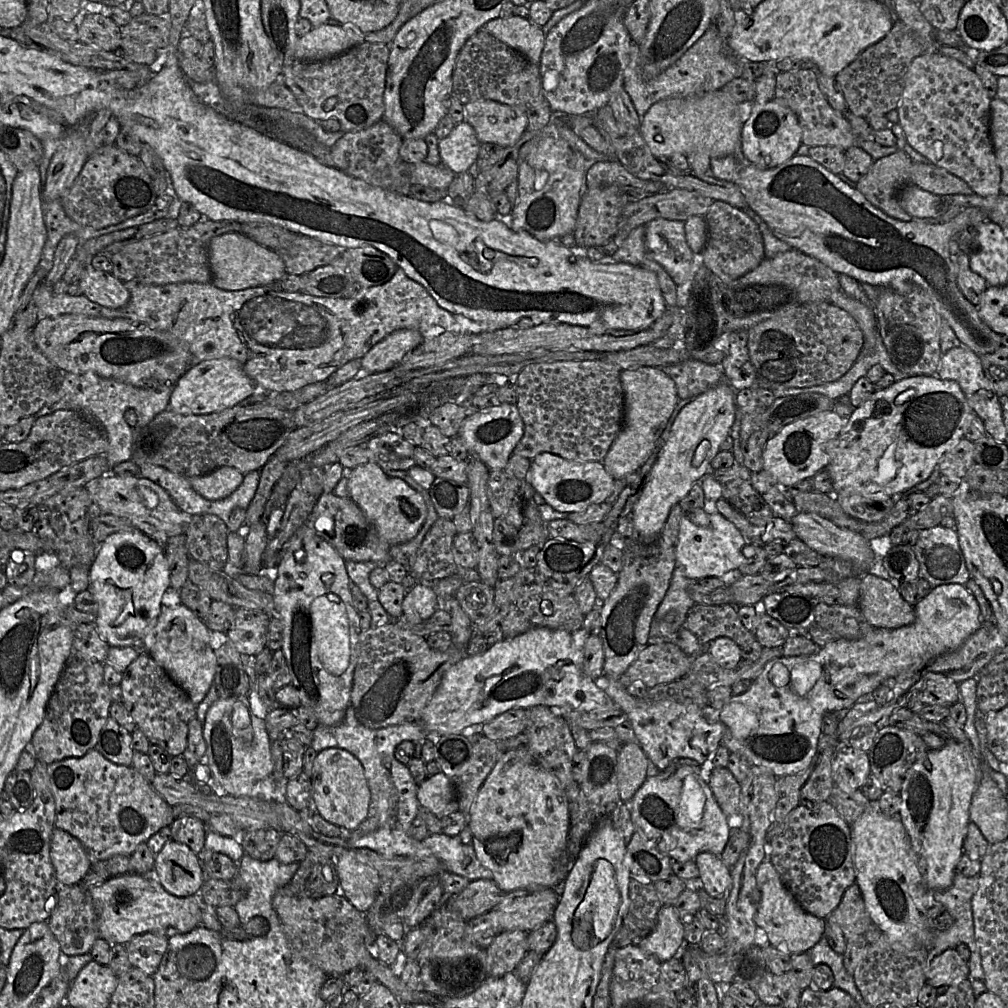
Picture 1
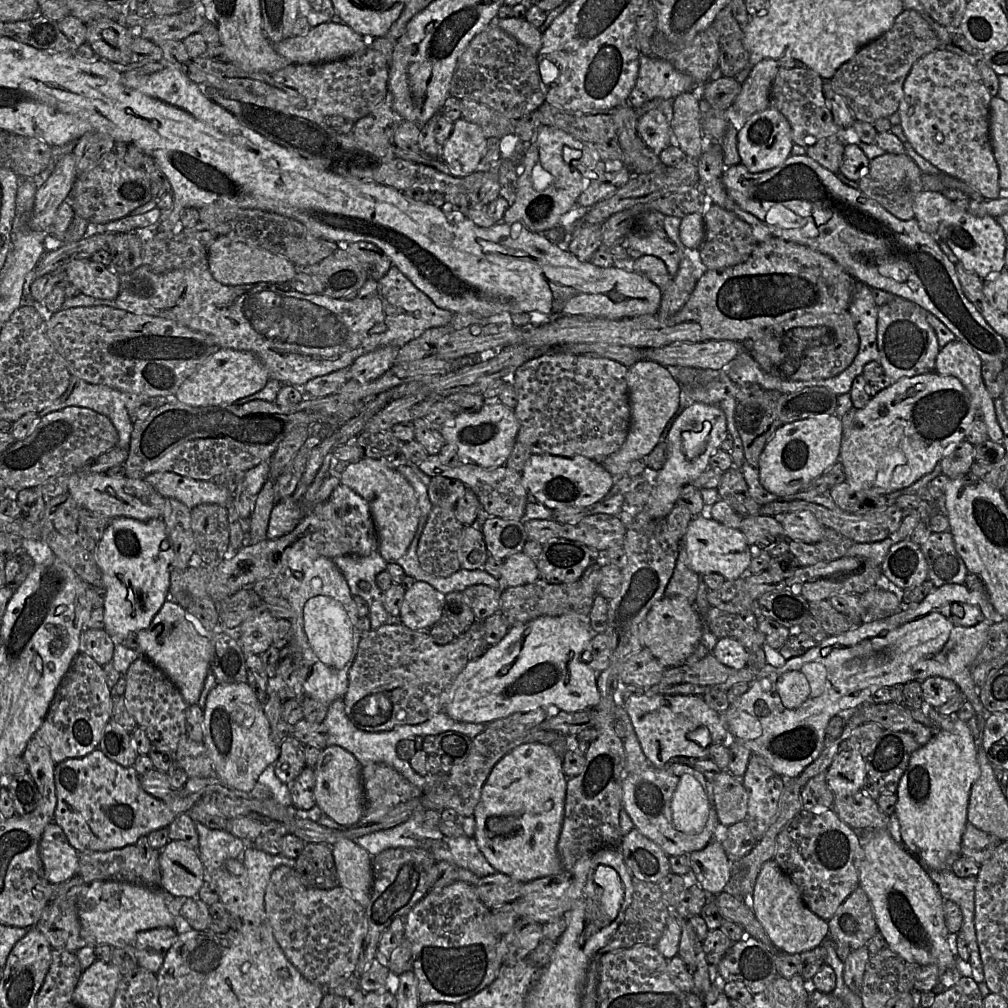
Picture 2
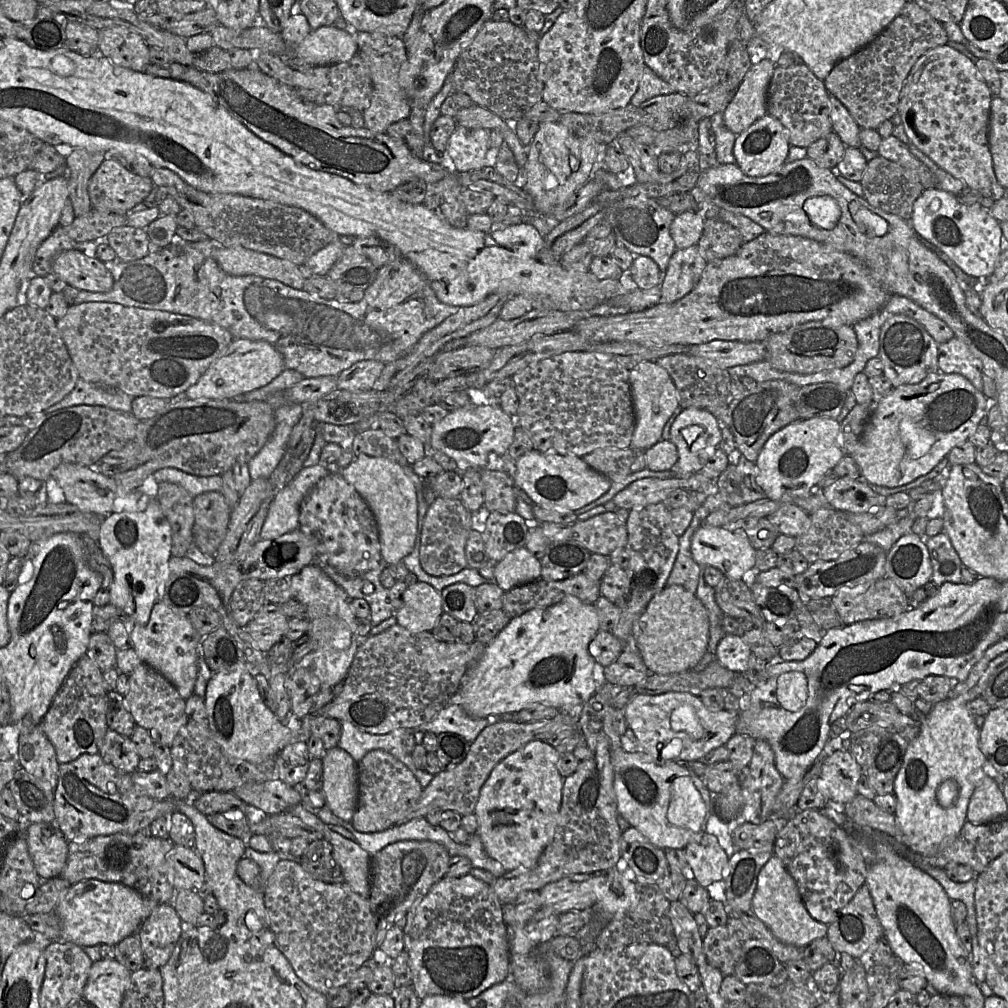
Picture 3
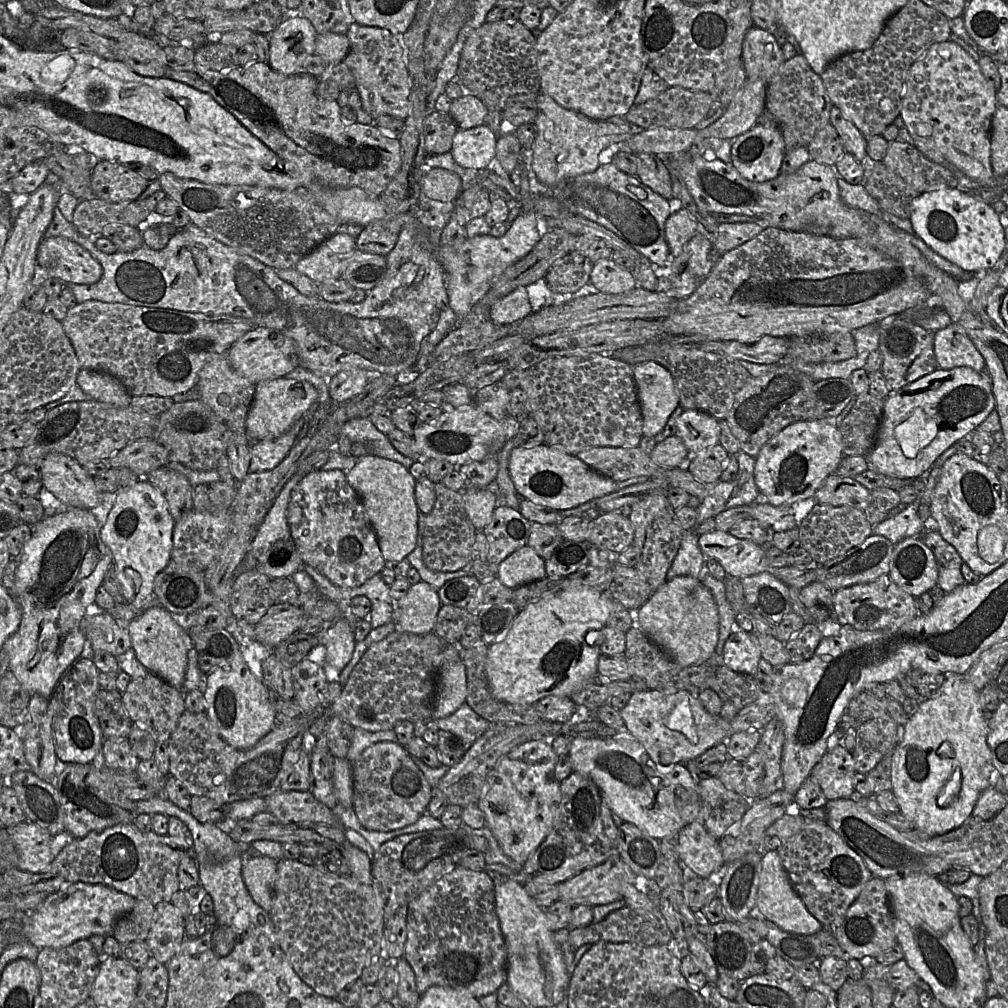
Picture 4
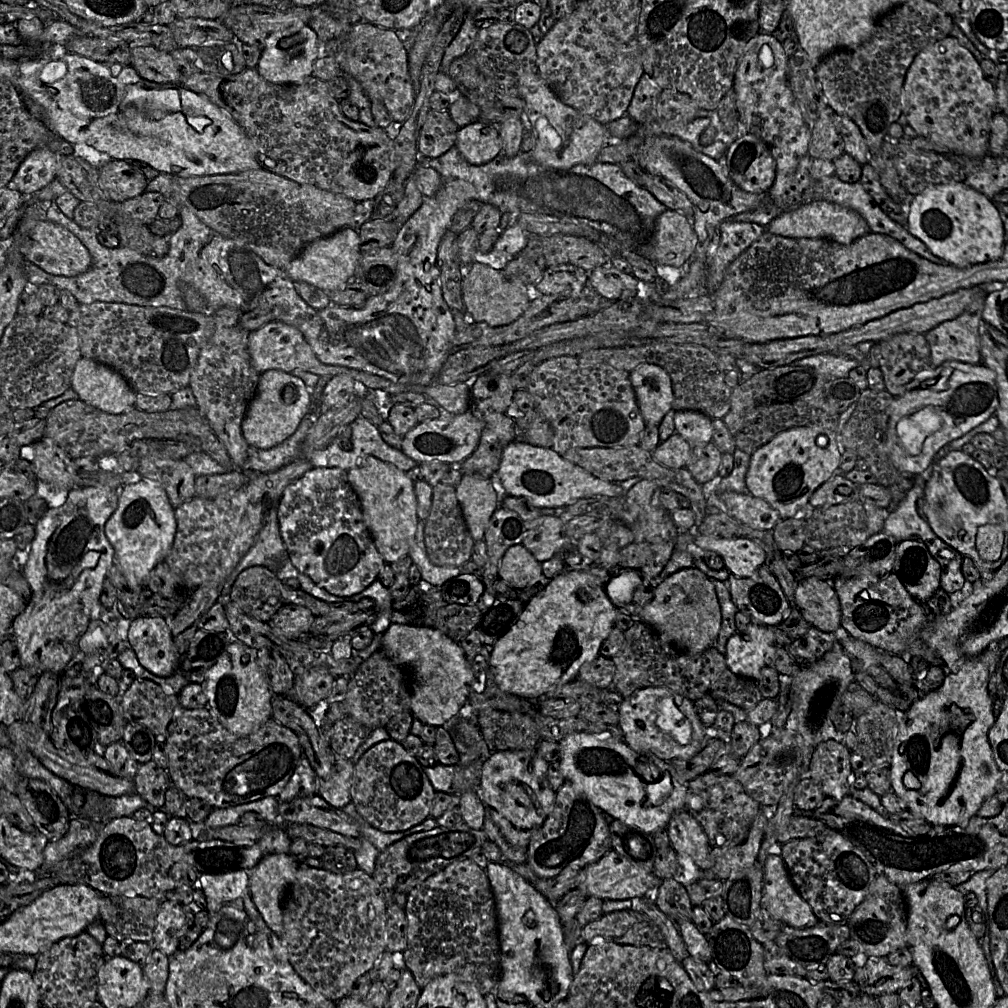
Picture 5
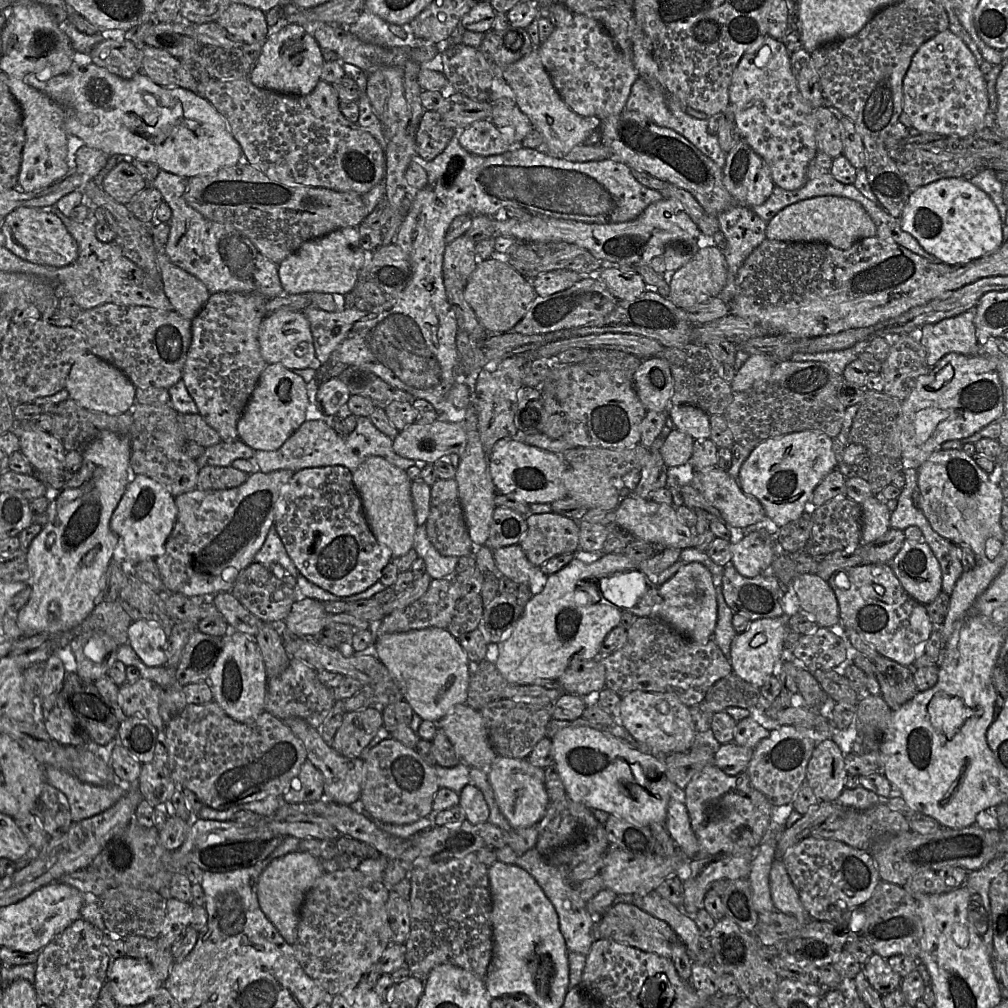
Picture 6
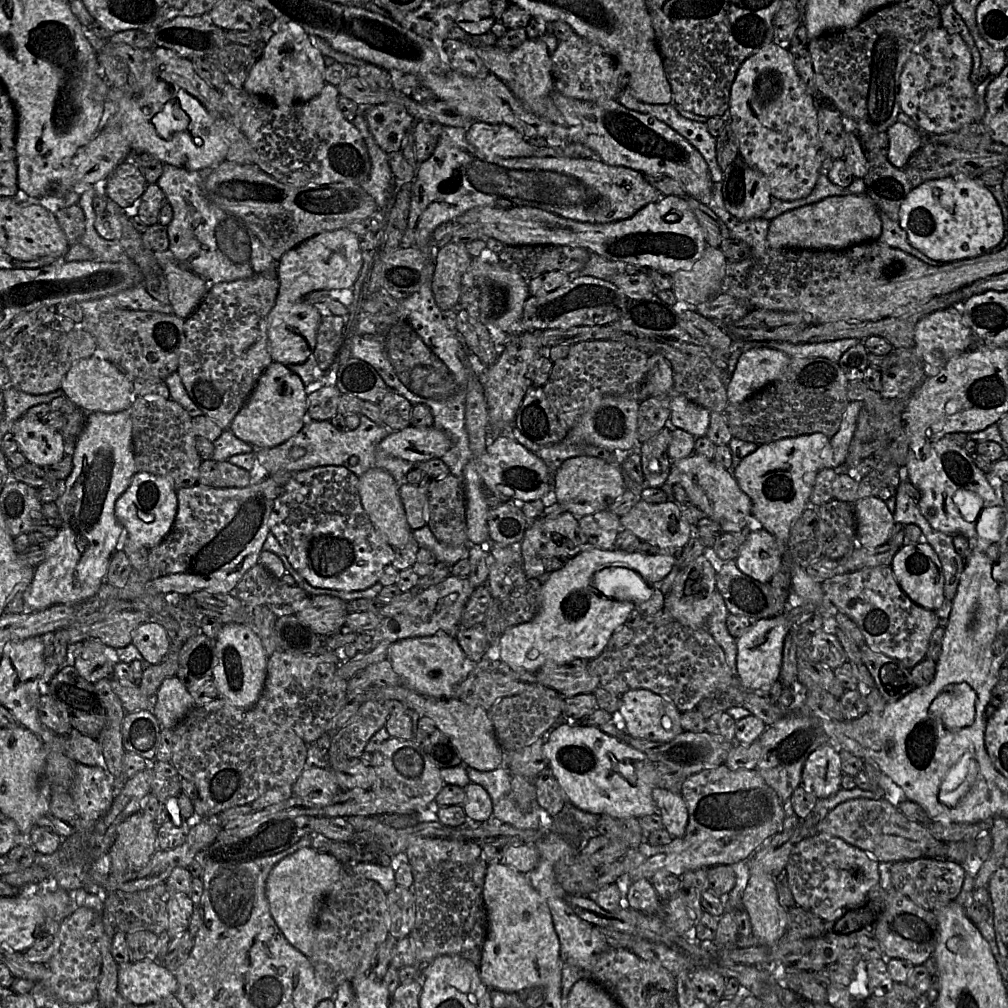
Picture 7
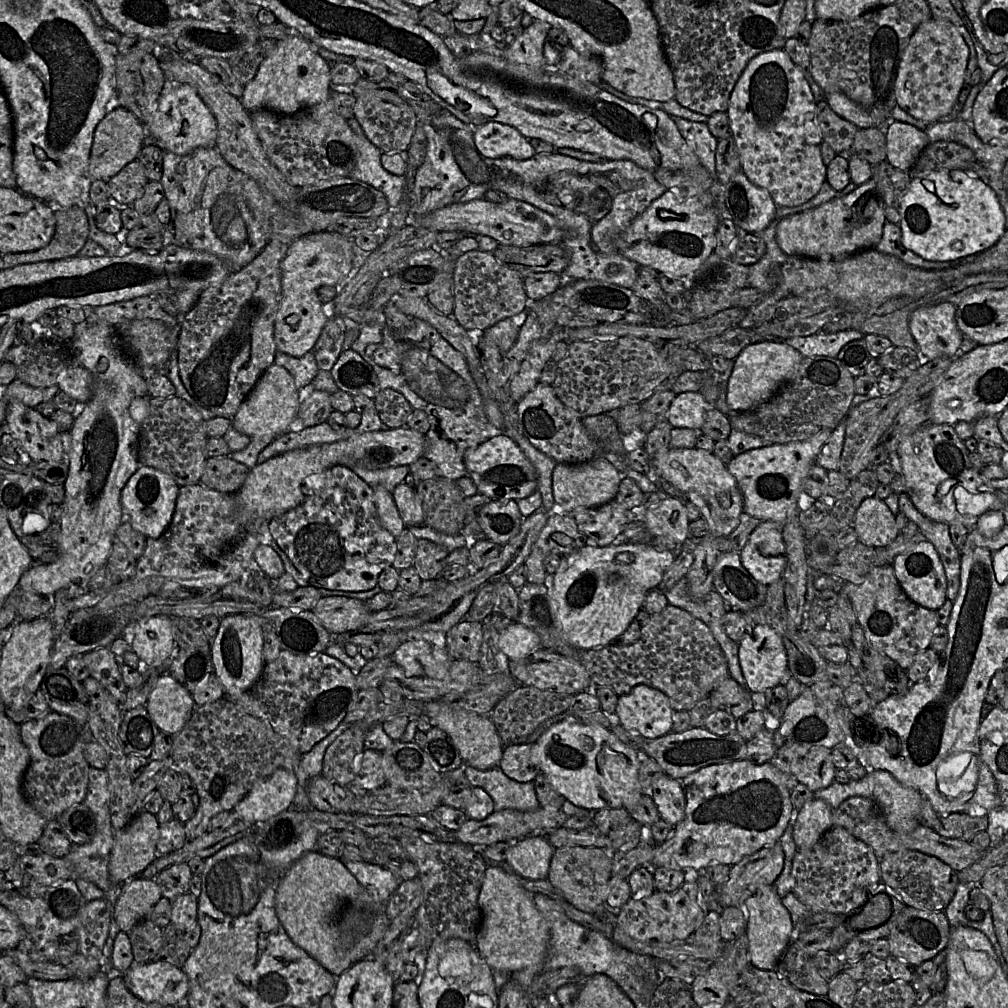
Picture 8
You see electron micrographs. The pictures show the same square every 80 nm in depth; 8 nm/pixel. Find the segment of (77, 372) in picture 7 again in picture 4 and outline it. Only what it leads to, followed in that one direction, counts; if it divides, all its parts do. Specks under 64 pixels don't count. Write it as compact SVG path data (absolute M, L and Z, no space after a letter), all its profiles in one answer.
M80 369L76 384L94 401L128 407L132 396L115 377L98 371Z

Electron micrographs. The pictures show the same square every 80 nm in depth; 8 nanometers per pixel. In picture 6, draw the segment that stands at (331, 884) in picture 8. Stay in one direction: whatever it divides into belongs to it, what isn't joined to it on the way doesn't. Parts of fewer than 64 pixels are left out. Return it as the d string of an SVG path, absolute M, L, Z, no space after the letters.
M297 850L273 860L258 878L256 891L260 909L290 945L294 945L298 938L300 910L305 896L324 873L321 862L320 857Z

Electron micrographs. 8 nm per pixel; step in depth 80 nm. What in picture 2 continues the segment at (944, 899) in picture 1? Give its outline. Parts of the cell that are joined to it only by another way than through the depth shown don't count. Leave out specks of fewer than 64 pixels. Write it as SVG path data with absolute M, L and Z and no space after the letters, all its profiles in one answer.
M923 864L922 866L938 887L943 899L951 900L959 906L963 916L963 923L957 934L964 938L969 948L968 964L971 969L971 978L976 983L983 982L984 972L974 923L977 878L974 876L960 878L950 869L934 870L925 867Z

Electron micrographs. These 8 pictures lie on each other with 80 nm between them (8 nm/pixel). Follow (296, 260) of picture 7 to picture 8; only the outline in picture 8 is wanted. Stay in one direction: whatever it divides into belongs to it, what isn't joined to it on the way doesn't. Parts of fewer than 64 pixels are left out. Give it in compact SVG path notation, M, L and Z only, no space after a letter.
M334 231L311 233L294 240L281 263L281 297L274 320L274 342L276 351L292 357L302 357L313 347L326 324L327 318L323 312L323 303L317 296L317 290L324 285L337 286L349 278L361 265L360 253L352 239Z

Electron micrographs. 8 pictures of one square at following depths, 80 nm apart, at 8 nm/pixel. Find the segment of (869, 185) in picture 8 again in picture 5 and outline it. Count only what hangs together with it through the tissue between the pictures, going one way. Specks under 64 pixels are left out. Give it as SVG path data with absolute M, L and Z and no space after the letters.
M814 200L783 211L769 223L766 231L789 238L829 238L837 243L849 245L868 234L870 228L856 211L826 200Z

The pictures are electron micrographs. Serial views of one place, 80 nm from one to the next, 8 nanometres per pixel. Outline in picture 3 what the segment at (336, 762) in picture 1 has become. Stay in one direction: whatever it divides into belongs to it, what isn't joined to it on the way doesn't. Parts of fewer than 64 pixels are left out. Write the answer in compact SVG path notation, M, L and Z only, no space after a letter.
M334 747L326 750L322 764L326 806L337 817L351 821L358 798L357 763L345 750Z

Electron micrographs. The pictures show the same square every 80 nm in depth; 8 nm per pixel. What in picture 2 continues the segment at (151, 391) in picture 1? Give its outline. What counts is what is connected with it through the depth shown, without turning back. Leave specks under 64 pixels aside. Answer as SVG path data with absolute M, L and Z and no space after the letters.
M76 376L70 378L70 382L65 393L59 397L55 403L48 408L48 414L53 411L61 410L66 407L76 406L91 409L99 414L106 416L118 433L117 446L122 449L128 449L133 430L133 423L130 420L129 411L137 409L144 404L152 404L155 407L161 405L161 401L168 401L164 398L152 398L141 394L132 394L122 392L106 385L87 383Z

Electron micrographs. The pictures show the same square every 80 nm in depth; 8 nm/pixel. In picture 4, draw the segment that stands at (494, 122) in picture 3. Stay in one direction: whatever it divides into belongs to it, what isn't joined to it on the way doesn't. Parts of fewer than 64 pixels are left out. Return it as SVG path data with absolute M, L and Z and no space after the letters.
M465 94L453 100L449 115L458 129L467 130L485 123L488 108L482 100Z

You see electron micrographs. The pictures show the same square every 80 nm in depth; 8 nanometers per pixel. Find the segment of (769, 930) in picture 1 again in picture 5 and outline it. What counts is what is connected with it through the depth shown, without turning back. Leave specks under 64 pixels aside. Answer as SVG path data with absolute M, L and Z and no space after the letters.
M777 849L766 858L763 867L761 909L765 909L775 920L795 928L810 928L818 923L809 905L800 897L791 883Z

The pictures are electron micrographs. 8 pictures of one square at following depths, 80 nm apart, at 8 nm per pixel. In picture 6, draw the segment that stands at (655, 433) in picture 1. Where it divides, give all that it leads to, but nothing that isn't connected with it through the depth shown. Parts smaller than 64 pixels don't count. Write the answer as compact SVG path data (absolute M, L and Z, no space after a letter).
M660 356L643 359L634 374L634 387L647 411L667 412L674 392L668 362Z

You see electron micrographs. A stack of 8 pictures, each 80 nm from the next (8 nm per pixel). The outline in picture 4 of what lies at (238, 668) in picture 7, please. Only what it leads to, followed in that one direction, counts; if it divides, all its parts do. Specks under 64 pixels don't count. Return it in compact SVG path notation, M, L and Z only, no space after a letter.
M230 661L215 667L207 674L205 685L207 716L230 746L239 750L250 749L275 726L275 710L269 701L266 682L258 679L244 661Z

